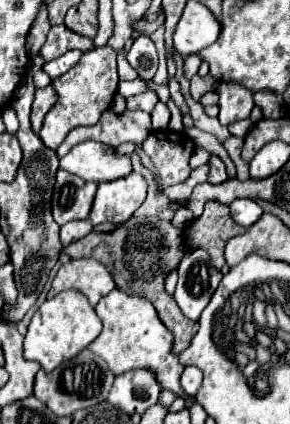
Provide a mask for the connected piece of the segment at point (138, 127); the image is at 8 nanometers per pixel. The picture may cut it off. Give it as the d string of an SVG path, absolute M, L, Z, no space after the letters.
M110 108L100 116L98 124L94 126L76 126L70 130L70 134L64 138L64 142L58 146L56 154L62 158L72 146L86 142L86 140L96 140L102 142L110 148L118 148L124 142L134 142L140 146L148 134L152 132L150 126L150 114L146 112L132 112L126 110L124 114L114 114Z

